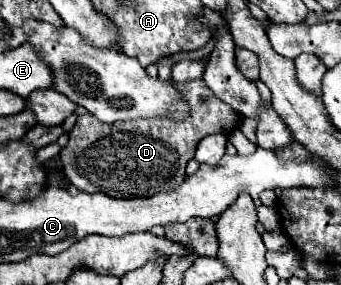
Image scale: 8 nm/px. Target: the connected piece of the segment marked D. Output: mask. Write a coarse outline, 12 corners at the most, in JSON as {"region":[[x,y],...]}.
{"region":[[204,80],[192,106],[102,124],[78,116],[60,152],[82,192],[146,198],[178,186],[200,138],[238,114]]}

